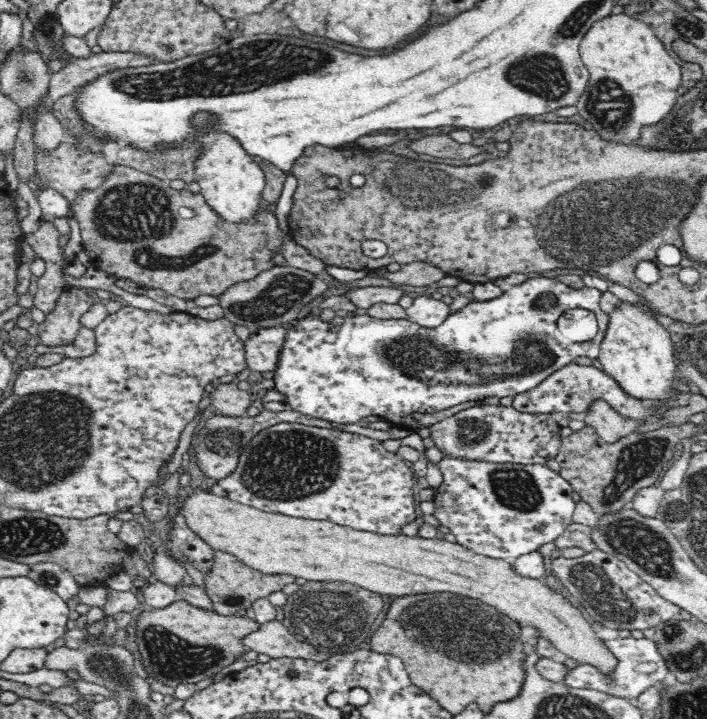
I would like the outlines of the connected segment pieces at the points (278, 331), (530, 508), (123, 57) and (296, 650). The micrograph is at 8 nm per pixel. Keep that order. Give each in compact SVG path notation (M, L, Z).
M282 325L252 330L243 342L245 361L255 377L269 375L275 367L286 329Z
M444 458L436 467L443 482L435 488L434 513L440 529L456 539L456 543L474 553L492 559L508 562L510 565L523 555L539 550L544 544L555 542L569 526L573 526L574 502L573 487L558 471L546 465L490 464L474 460Z
M102 51L100 53L92 53L90 58L74 57L71 64L63 67L57 74L51 74L52 79L50 88L48 88L48 96L44 98L42 106L38 106L38 109L52 107L60 96L79 91L80 88L94 83L106 74L151 64L158 63L152 61L152 58L146 58L132 52Z
M266 622L259 630L242 640L248 649L266 654L272 659L302 658L322 662L331 657L332 651L317 650L308 643L298 641L288 633L282 622Z

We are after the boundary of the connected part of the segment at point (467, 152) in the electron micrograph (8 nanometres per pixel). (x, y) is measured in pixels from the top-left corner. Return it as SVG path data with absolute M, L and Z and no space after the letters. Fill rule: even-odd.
M447 135L424 136L414 142L408 142L408 149L416 154L428 154L436 158L470 158L478 155L483 148L476 148L471 144L458 144Z

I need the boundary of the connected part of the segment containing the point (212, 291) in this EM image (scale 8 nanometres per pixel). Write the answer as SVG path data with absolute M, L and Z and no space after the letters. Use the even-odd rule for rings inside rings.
M114 164L111 169L102 177L100 184L97 187L82 189L69 203L70 217L78 223L80 229L80 236L82 238L81 246L89 254L91 266L95 269L103 270L108 275L112 275L115 279L125 278L134 283L138 283L145 290L150 288L162 289L164 292L178 298L191 300L203 294L212 296L221 295L225 290L230 289L234 284L243 281L250 281L262 271L268 270L274 266L270 261L270 256L273 250L279 251L279 244L282 237L288 235L289 232L282 232L275 223L275 215L268 213L264 209L264 204L258 207L258 210L245 221L232 222L224 217L218 215L208 201L204 198L202 193L194 193L188 188L175 190L170 187L169 180L156 178L152 174L143 173L142 171L130 168L121 164Z

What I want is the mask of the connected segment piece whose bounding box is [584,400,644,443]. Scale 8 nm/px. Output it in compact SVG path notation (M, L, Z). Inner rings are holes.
M598 400L590 406L584 421L586 425L594 428L596 434L604 442L608 443L622 440L624 436L632 433L638 425L644 424L644 422L635 422L635 420L624 418L603 400Z

